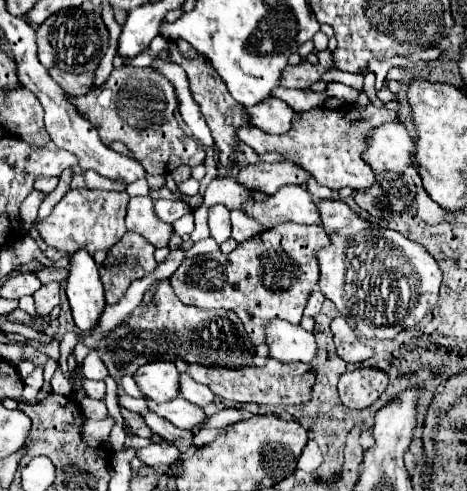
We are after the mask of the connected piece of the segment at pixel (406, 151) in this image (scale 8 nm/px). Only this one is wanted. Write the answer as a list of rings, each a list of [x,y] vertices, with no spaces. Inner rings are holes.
[[[388,122],[368,132],[362,160],[376,172],[404,172],[412,166],[414,140],[400,122]]]

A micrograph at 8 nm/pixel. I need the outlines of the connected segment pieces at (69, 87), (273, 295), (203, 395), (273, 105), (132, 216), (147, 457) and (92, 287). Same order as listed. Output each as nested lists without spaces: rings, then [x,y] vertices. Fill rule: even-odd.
[[[50,68],[48,72],[50,72],[52,80],[56,80],[56,82],[64,88],[64,92],[66,92],[68,96],[72,96],[72,98],[84,96],[84,94],[90,90],[92,80],[94,80],[94,72],[70,74],[70,72],[62,72],[62,70],[58,70],[58,68]]]
[[[288,222],[278,224],[238,244],[230,254],[222,254],[220,250],[216,250],[208,254],[198,254],[194,258],[186,258],[178,266],[178,270],[170,276],[170,286],[184,304],[198,306],[204,310],[226,308],[236,312],[236,316],[244,324],[248,338],[254,342],[254,346],[258,346],[258,344],[264,344],[264,324],[270,322],[272,318],[280,318],[290,324],[300,322],[308,294],[318,284],[318,262],[314,258],[314,250],[326,246],[326,242],[330,240],[326,238],[326,232],[322,230],[322,226],[302,226],[302,224],[288,224]]]
[[[186,372],[180,374],[180,396],[196,406],[206,406],[210,402],[214,402],[214,394],[208,386],[202,386],[198,382],[194,382],[192,378],[188,378]]]
[[[266,98],[256,106],[244,108],[244,114],[248,116],[248,124],[260,128],[262,132],[284,134],[290,130],[290,120],[296,112],[278,98]]]
[[[136,196],[128,202],[128,214],[126,214],[126,228],[130,232],[138,232],[144,236],[154,248],[168,246],[174,228],[172,224],[164,224],[156,212],[154,202],[148,196]]]
[[[146,446],[146,448],[140,448],[140,450],[136,450],[136,456],[144,462],[144,464],[148,464],[148,466],[172,466],[182,454],[180,454],[180,450],[178,448],[174,448],[174,446]]]
[[[84,248],[70,254],[66,294],[74,322],[80,330],[92,330],[104,308],[104,288],[98,276],[98,266]]]

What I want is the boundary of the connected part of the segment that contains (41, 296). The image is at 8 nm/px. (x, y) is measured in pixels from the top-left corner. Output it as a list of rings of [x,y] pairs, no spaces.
[[[50,282],[50,284],[44,284],[36,294],[34,294],[34,304],[36,304],[36,312],[40,316],[48,316],[50,310],[54,306],[60,304],[60,284],[58,282]]]

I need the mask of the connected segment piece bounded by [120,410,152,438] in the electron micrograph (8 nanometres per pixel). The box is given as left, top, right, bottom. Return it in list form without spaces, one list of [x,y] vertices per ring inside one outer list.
[[[120,410],[120,414],[122,414],[124,424],[130,426],[130,432],[134,432],[136,436],[144,436],[144,438],[146,438],[146,436],[152,436],[150,428],[146,428],[146,424],[144,424],[144,420],[142,420],[140,414],[128,412],[128,410]]]

